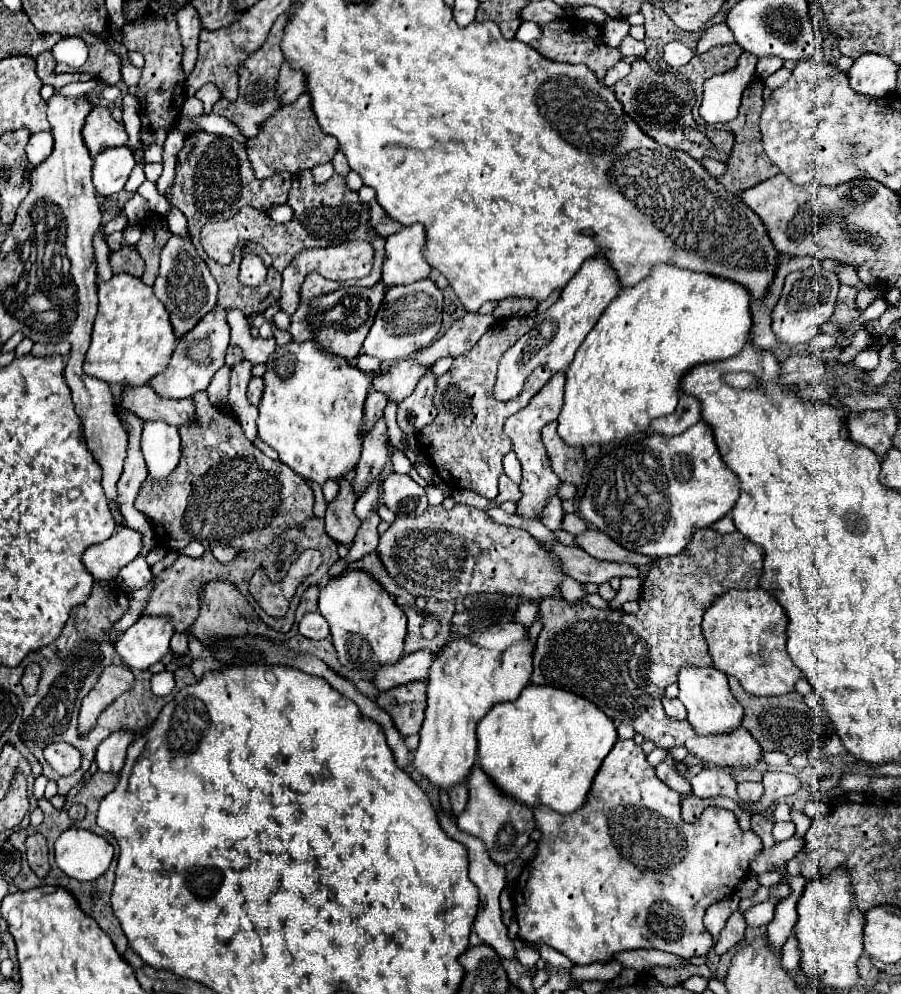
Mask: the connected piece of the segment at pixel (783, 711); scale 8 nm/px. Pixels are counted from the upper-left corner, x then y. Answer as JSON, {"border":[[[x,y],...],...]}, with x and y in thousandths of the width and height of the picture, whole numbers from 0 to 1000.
{"border":[[[808,681],[808,687],[812,699],[826,711],[824,731],[832,735],[832,739],[844,747],[848,756],[868,756],[870,760],[881,762],[897,756],[912,756],[921,747],[926,731],[908,729],[903,715],[892,707],[890,699],[879,695],[866,701],[837,701],[828,697],[815,681]]]}

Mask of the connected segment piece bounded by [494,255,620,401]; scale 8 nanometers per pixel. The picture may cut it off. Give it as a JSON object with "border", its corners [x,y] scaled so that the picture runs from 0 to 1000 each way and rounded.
{"border":[[[657,257],[646,265],[642,275],[628,285],[626,293],[622,295],[619,303],[602,315],[595,315],[593,329],[568,349],[559,355],[553,367],[553,383],[548,397],[555,403],[564,403],[573,399],[579,389],[582,381],[597,369],[608,367],[613,373],[628,373],[637,361],[639,351],[657,333],[661,323],[666,321],[668,313],[679,305],[679,301],[688,293],[688,283],[684,281],[684,273],[677,269],[670,257]]]}

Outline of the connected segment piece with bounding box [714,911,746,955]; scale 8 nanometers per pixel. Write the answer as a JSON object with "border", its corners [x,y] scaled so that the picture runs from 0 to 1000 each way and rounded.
{"border":[[[815,916],[815,919],[808,923],[804,935],[801,935],[799,941],[797,941],[797,947],[795,947],[795,951],[792,951],[795,961],[801,961],[801,959],[806,959],[808,955],[812,955],[815,951],[819,951],[819,949],[826,945],[826,937],[828,937],[826,921],[824,921],[821,916]]]}

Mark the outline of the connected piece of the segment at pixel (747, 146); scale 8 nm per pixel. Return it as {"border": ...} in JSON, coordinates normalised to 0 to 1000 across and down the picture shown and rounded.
{"border":[[[844,81],[835,84],[835,88],[830,88],[830,92],[826,92],[824,96],[824,108],[821,108],[821,116],[819,120],[806,124],[792,125],[792,130],[808,131],[817,136],[815,148],[810,158],[806,160],[806,174],[795,178],[795,182],[810,194],[824,194],[832,188],[837,188],[839,184],[846,184],[848,180],[863,176],[866,170],[861,166],[857,166],[857,162],[848,156],[846,150],[846,142],[844,142],[844,130],[841,130],[841,122],[844,122],[844,112],[846,112],[846,86]]]}

